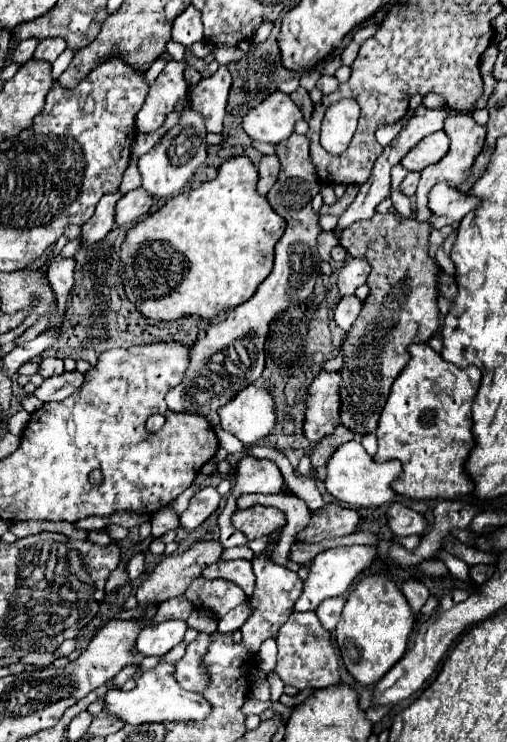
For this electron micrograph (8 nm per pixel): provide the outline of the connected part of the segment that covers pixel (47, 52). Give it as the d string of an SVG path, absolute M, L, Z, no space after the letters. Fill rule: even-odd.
M46 39L46 41L40 41L40 45L36 47L34 51L34 57L32 59L42 59L42 61L48 61L48 63L54 63L56 57L66 49L66 41L64 39Z

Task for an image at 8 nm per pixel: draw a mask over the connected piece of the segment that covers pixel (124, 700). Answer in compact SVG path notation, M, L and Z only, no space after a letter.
M158 663L154 669L148 669L132 691L112 689L104 695L104 709L108 713L118 715L126 723L142 725L142 723L160 723L160 721L204 721L212 713L212 705L200 693L190 693L182 689L174 679L174 665Z

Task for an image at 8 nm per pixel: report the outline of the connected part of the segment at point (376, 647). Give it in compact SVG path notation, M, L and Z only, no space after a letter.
M386 575L364 577L348 595L342 619L336 627L336 643L350 675L362 685L378 683L388 669L404 655L408 635L414 625L402 591Z

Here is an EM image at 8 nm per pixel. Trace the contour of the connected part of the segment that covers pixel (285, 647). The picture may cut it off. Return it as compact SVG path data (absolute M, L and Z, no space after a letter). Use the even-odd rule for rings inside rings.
M292 613L278 633L278 663L276 673L286 685L296 689L322 689L338 685L338 657L330 641L330 633L318 623L316 613Z

